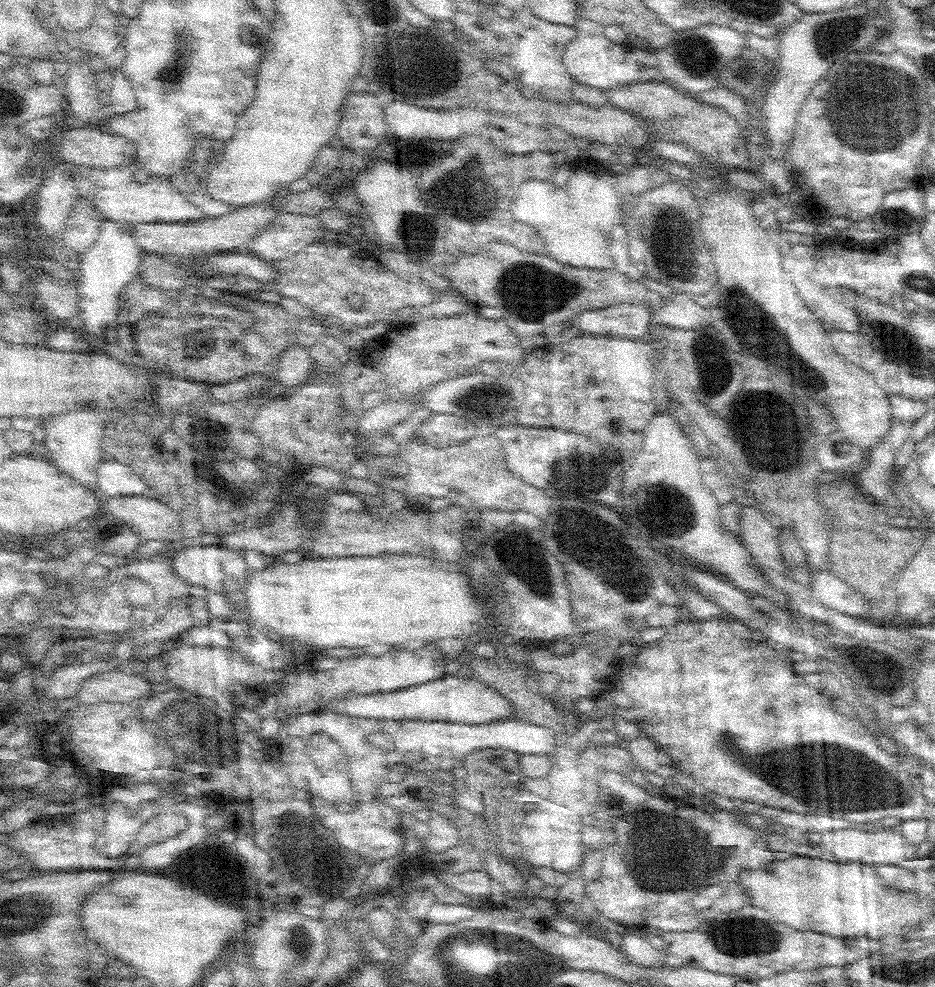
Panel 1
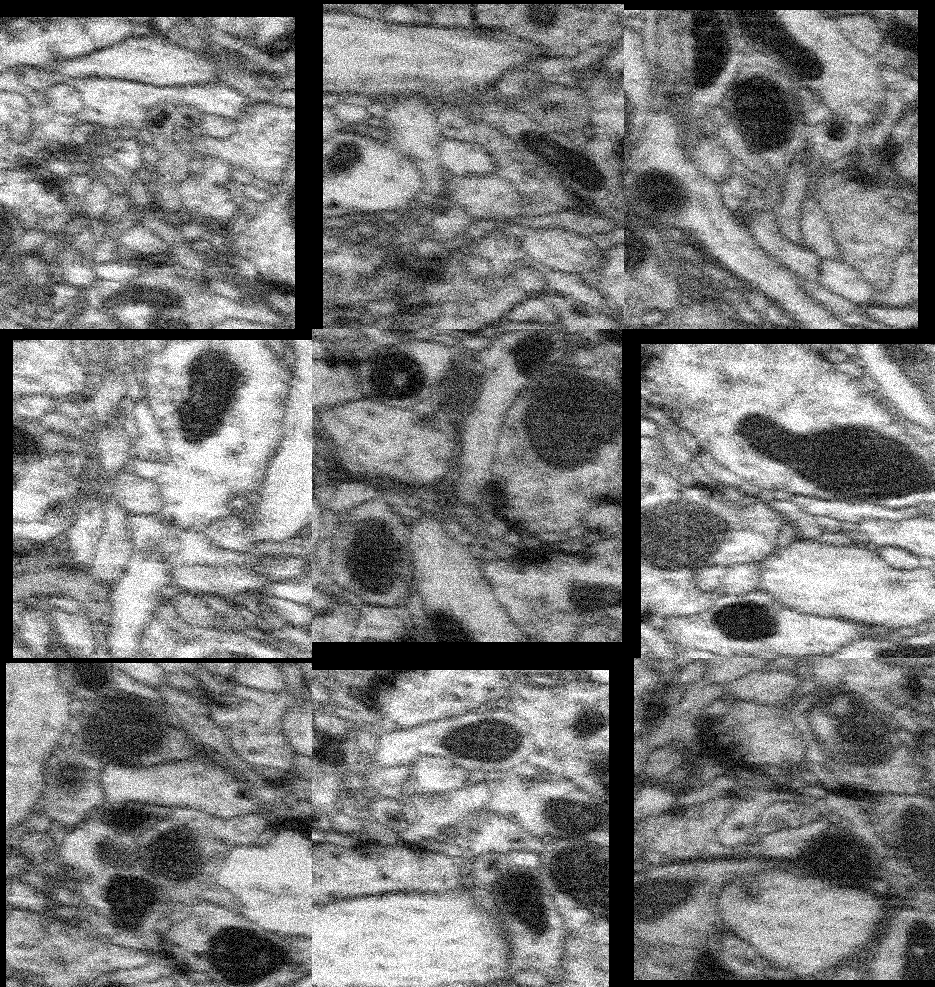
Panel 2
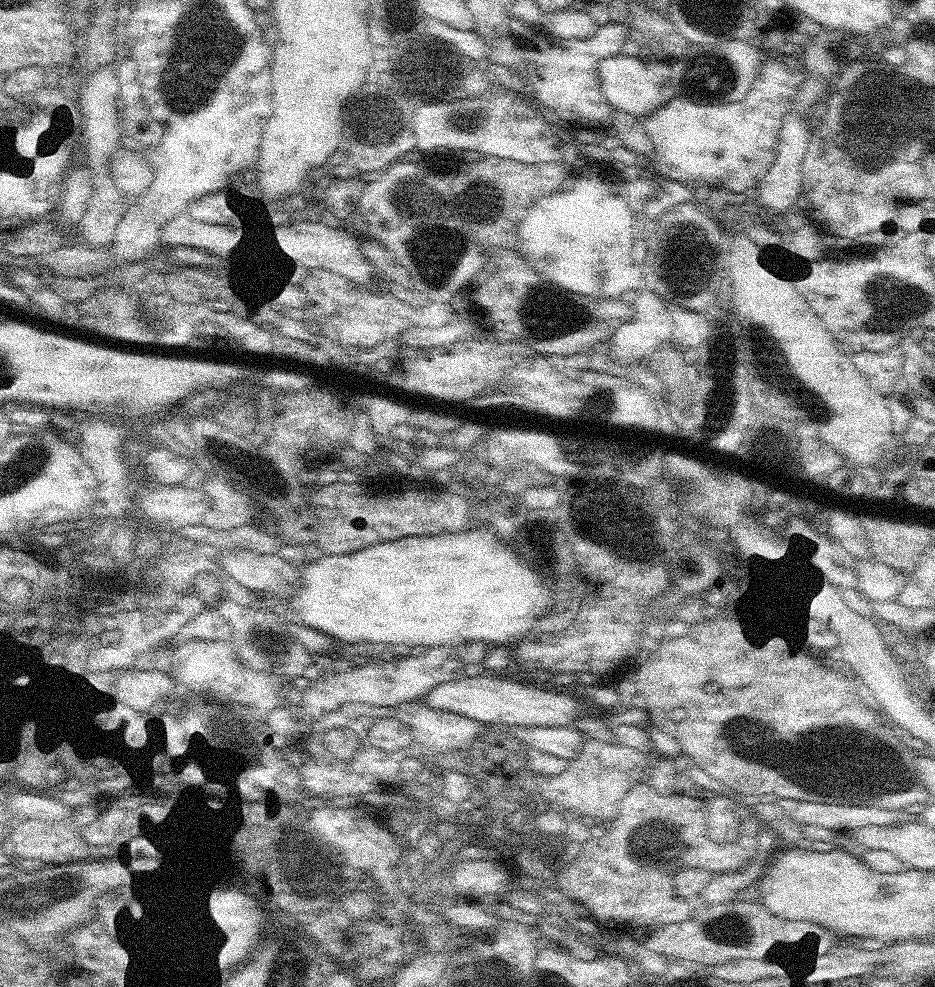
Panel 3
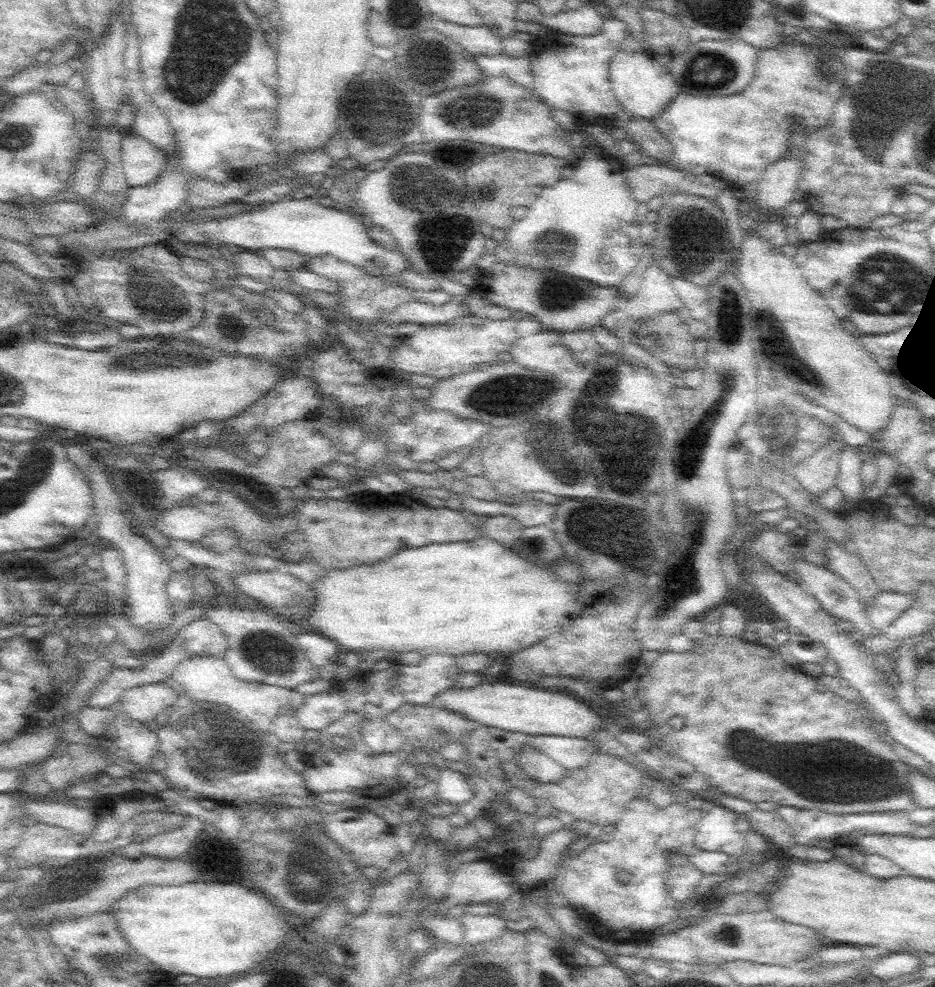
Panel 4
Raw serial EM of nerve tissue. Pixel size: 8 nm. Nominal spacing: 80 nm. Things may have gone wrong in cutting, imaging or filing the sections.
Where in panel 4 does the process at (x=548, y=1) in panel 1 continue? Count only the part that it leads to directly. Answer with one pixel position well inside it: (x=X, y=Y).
(x=588, y=21)

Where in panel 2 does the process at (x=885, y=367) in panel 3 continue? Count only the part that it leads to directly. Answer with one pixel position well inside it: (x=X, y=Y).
(x=863, y=30)

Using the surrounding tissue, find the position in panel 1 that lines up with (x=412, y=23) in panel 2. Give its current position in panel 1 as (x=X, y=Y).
(x=77, y=347)

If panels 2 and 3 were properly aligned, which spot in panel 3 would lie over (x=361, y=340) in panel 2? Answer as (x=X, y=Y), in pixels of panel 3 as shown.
(x=672, y=35)

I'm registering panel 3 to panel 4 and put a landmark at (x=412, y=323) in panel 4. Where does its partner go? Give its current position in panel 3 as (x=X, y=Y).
(x=406, y=347)

